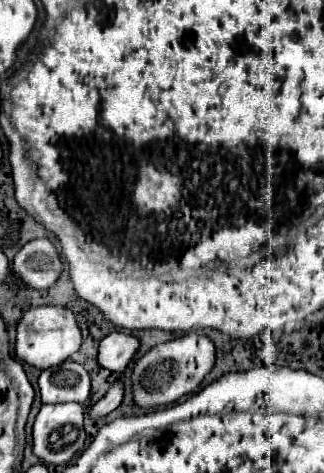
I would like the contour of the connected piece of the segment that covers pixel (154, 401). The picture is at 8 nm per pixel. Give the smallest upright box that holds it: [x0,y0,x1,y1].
[132,334,214,408]

